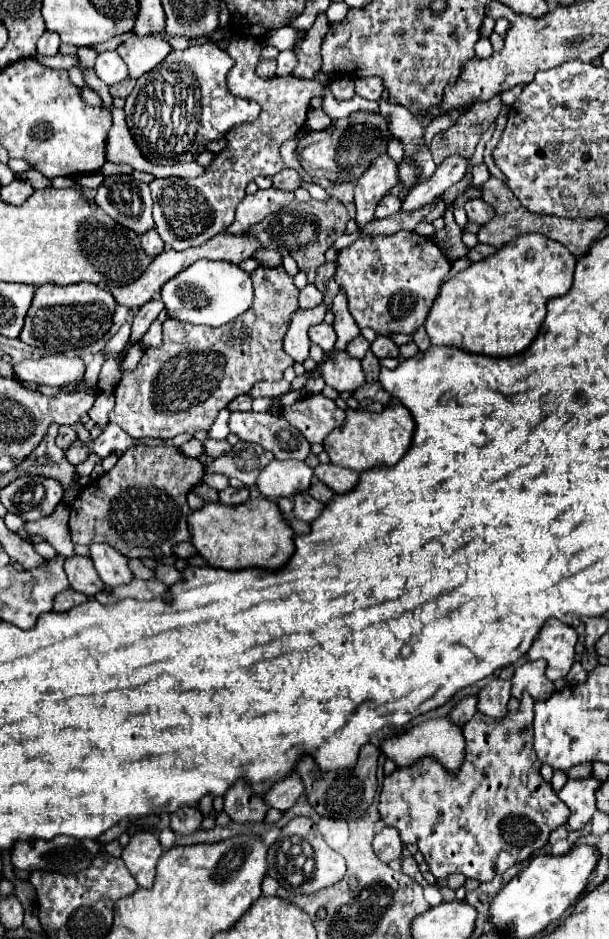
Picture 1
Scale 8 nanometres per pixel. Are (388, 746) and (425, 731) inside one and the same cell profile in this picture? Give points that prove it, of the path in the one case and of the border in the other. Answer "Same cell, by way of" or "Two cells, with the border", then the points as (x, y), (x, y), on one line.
Same cell, by way of (406, 748)

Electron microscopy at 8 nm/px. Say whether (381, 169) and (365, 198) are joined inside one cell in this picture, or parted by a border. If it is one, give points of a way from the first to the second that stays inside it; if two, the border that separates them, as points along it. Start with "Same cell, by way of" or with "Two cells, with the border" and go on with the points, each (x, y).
Same cell, by way of (367, 191)

